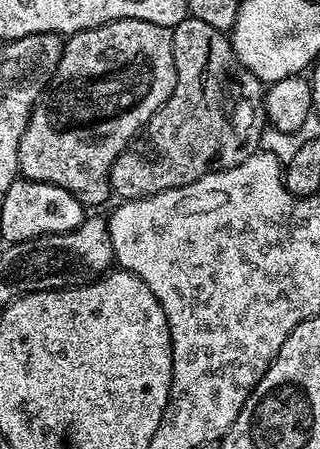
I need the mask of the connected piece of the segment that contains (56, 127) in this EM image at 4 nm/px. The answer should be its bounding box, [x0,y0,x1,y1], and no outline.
[18,20,176,206]

